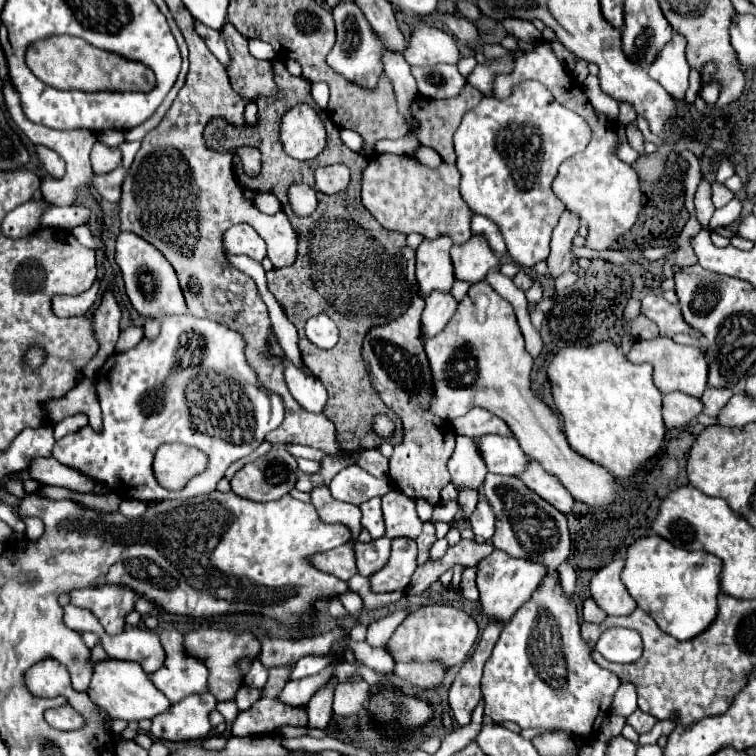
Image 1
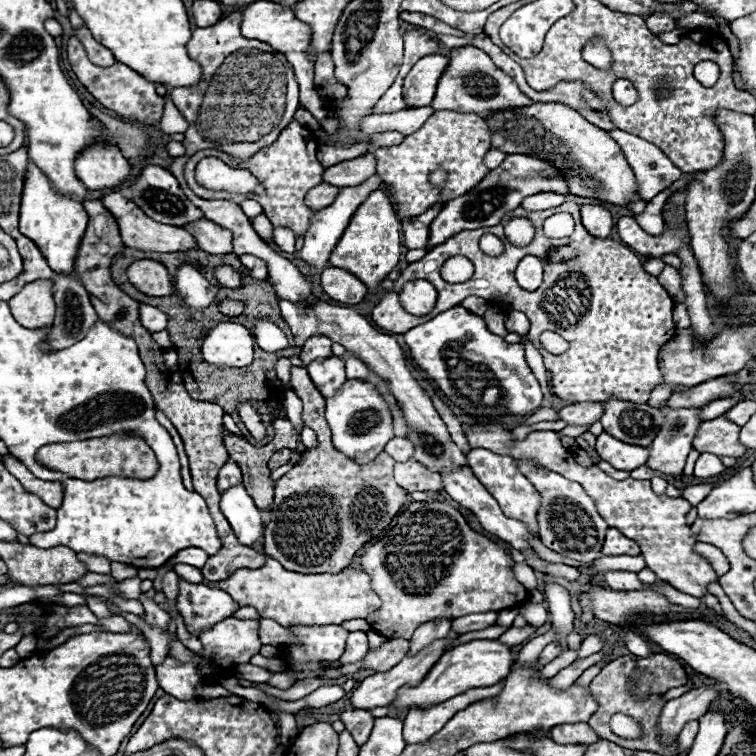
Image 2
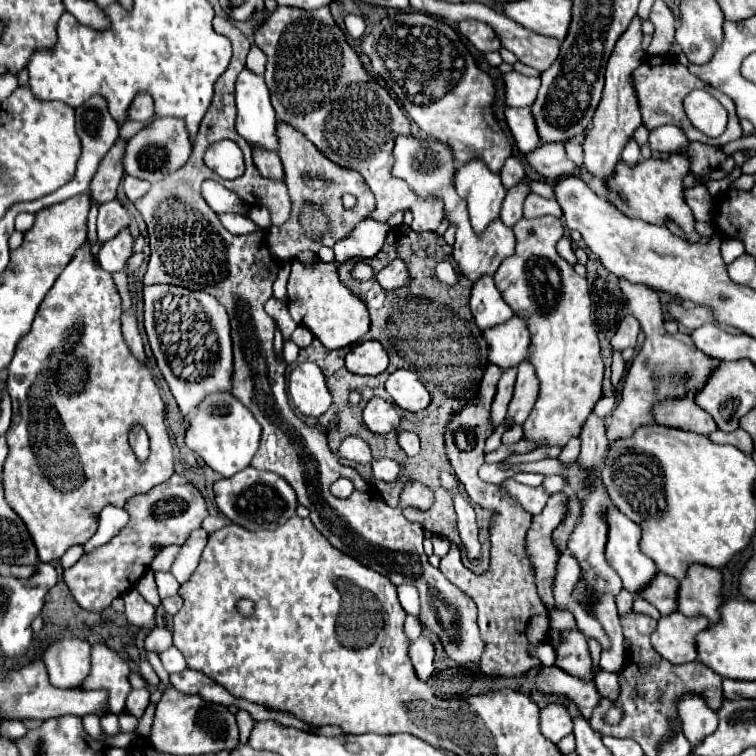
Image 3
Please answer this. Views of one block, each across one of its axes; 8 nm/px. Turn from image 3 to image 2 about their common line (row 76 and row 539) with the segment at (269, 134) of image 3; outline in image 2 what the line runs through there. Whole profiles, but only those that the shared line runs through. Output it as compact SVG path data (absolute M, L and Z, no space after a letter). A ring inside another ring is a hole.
M234 486L222 494L220 510L228 518L230 526L238 540L246 546L254 546L264 538L264 524L262 512L256 508L252 498L246 494L244 486Z

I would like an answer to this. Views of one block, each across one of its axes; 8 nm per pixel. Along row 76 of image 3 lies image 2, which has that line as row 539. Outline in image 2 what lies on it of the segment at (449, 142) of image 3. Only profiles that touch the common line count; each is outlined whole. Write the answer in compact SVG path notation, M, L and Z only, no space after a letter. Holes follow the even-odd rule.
M428 500L428 502L412 502L394 522L394 526L390 528L390 532L376 544L372 544L368 548L368 552L360 558L362 560L362 570L368 572L372 576L372 588L376 590L376 594L380 596L382 600L382 606L372 614L368 616L368 622L372 622L372 630L376 630L378 634L384 634L386 638L410 638L414 634L414 630L424 624L426 620L432 620L432 618L460 618L460 616L468 616L468 614L478 614L478 612L498 612L498 610L506 610L506 608L512 608L512 606L518 606L522 602L526 602L528 598L528 590L514 578L512 574L512 566L514 566L514 560L512 556L496 542L492 542L490 538L474 532L468 522L464 520L464 516L452 508L450 504L444 504L444 502L436 502L436 500Z

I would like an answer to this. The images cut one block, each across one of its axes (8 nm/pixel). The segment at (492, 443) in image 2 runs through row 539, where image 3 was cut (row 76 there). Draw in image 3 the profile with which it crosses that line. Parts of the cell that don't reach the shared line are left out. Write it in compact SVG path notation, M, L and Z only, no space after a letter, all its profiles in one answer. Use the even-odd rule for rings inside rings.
M650 56L650 60L644 60L644 62L632 72L632 84L634 84L636 96L638 96L638 106L640 106L640 112L642 112L642 124L648 128L648 132L652 132L652 130L658 128L658 126L676 124L676 126L680 126L680 128L684 130L684 134L686 134L688 140L698 140L698 142L706 142L706 144L712 144L712 146L714 146L714 144L724 146L724 144L728 144L728 142L732 142L732 140L736 140L736 138L742 136L742 128L740 128L740 124L738 124L738 116L736 116L736 110L734 110L734 102L732 102L726 94L722 94L722 92L714 90L712 86L706 86L704 82L700 82L700 78L694 78L694 76L688 72L688 68L682 66L674 56ZM698 88L708 90L708 92L728 110L728 126L726 126L724 134L720 134L718 138L708 138L708 136L704 136L704 134L698 132L698 130L690 124L690 120L686 118L686 112L684 112L684 108L682 108L682 100L684 100L686 94L690 94L692 90L698 90Z

